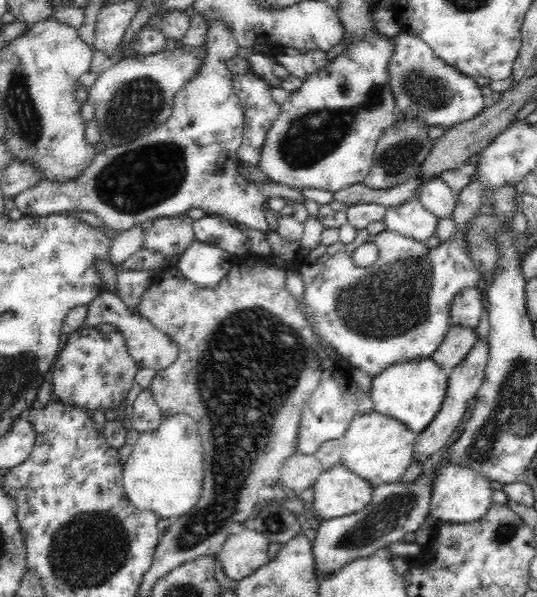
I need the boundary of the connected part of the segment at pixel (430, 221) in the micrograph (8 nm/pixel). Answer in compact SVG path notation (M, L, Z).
M418 198L387 207L382 218L384 230L426 242L436 227L436 215L424 208Z

